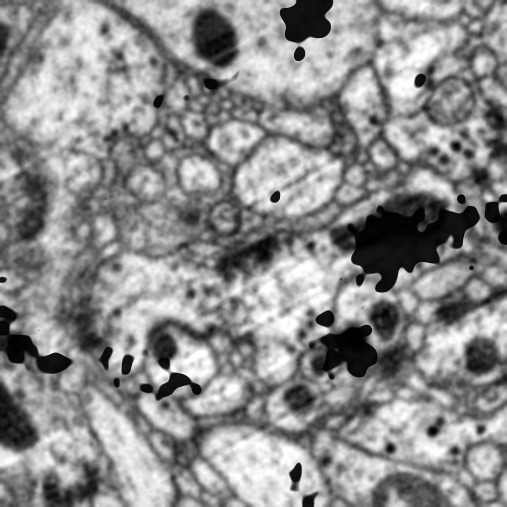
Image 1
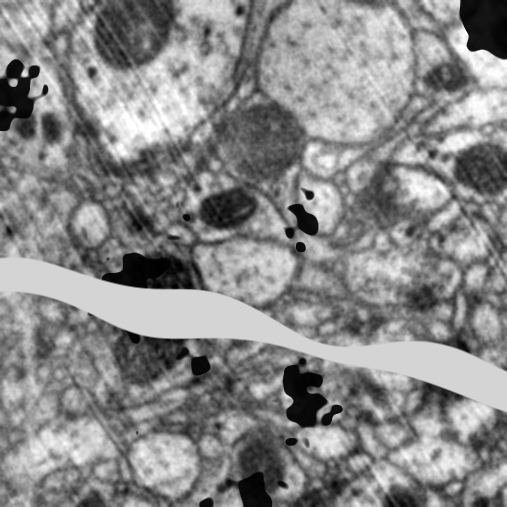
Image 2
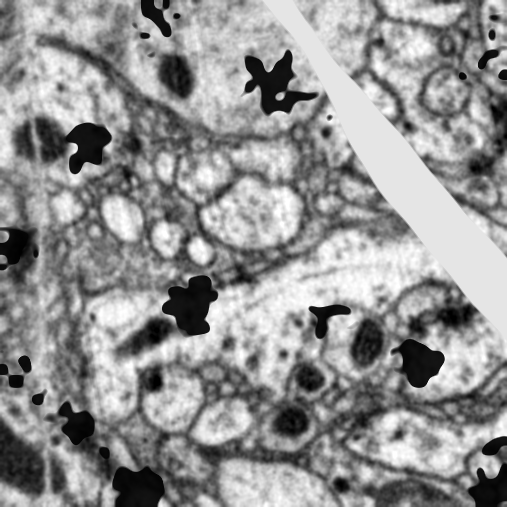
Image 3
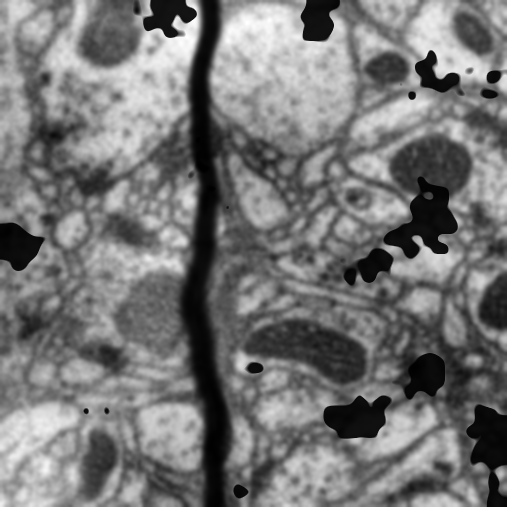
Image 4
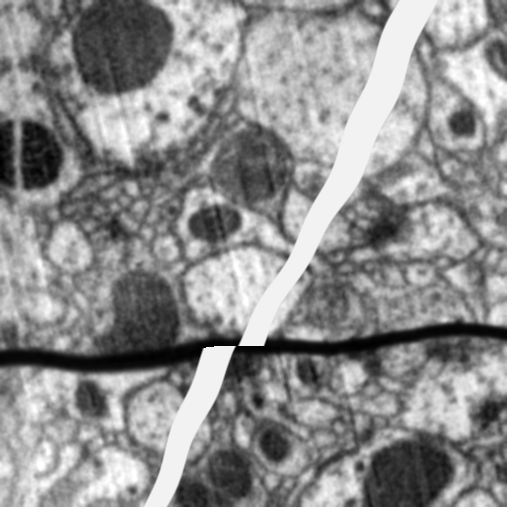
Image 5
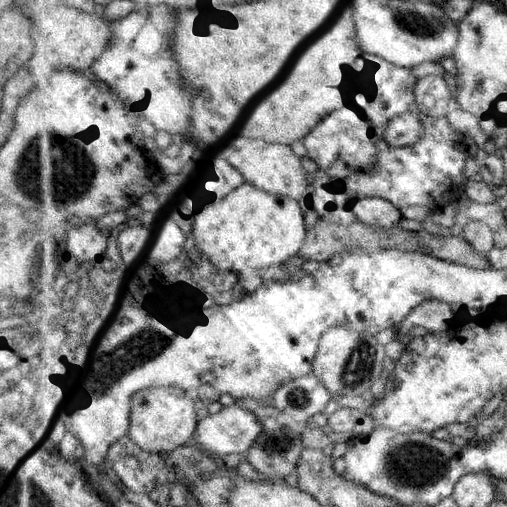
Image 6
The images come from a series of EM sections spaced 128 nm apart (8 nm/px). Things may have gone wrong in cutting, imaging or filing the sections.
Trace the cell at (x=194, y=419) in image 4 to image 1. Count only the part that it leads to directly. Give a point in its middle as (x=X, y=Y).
(x=179, y=363)

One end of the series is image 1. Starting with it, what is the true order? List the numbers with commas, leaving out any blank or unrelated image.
1, 3, 6, 5, 2, 4

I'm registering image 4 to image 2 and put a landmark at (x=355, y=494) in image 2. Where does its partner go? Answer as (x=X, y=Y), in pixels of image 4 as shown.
(x=305, y=460)

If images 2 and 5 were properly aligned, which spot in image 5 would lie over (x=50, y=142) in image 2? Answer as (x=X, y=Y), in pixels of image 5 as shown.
(x=31, y=167)

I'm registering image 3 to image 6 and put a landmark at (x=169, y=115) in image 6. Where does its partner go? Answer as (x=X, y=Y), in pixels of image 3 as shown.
(x=148, y=89)

